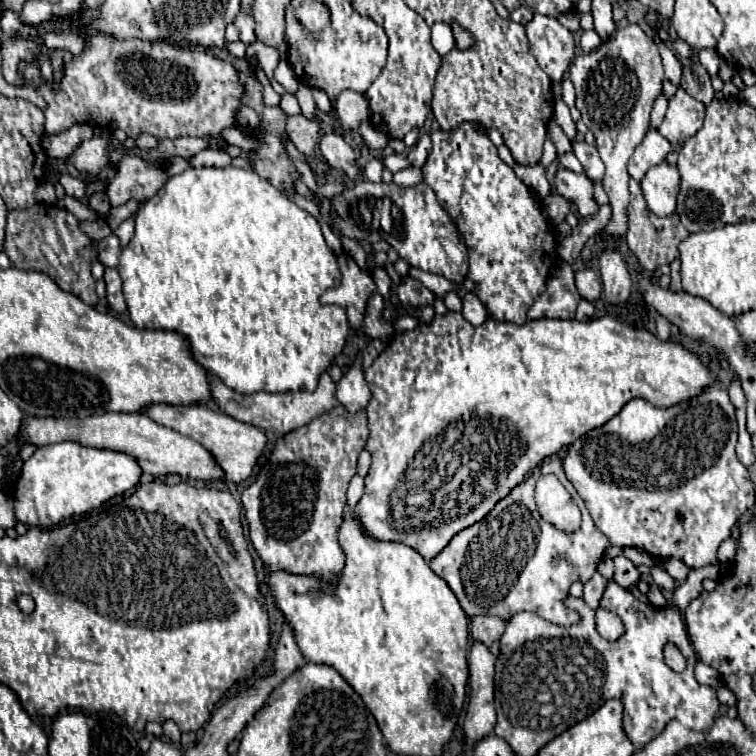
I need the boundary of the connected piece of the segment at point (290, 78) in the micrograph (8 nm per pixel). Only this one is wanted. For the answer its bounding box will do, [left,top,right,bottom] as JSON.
[274,61,300,93]

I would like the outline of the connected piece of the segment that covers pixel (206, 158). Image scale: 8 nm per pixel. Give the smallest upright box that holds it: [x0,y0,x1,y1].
[188,149,232,167]

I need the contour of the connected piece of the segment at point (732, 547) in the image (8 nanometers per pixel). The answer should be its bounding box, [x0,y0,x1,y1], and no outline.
[718,539,736,565]

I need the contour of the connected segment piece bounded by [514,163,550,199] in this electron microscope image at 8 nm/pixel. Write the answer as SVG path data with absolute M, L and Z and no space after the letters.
M538 163L534 167L524 167L524 165L516 165L514 167L516 175L540 197L544 199L546 195L550 195L550 183L546 179L546 169Z

